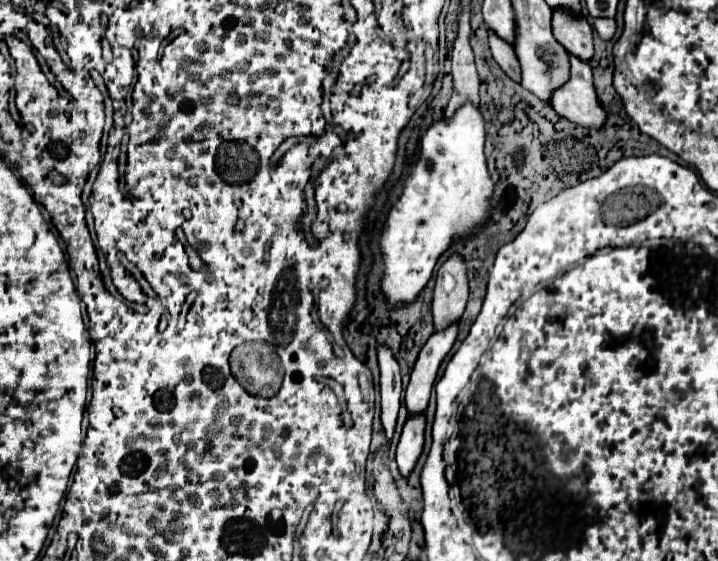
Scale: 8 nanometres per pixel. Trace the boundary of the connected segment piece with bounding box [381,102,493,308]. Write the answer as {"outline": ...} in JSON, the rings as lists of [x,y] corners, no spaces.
{"outline":[[[463,104],[457,114],[451,118],[451,122],[435,122],[421,138],[421,160],[413,168],[411,176],[405,182],[403,194],[393,204],[389,218],[385,222],[385,230],[381,236],[381,252],[385,262],[385,272],[381,280],[381,288],[385,296],[389,298],[389,304],[401,306],[407,302],[413,302],[415,296],[423,290],[427,280],[431,278],[433,266],[437,258],[459,238],[475,234],[477,226],[483,224],[491,214],[491,196],[493,196],[493,182],[487,172],[485,154],[483,154],[483,142],[485,142],[485,128],[483,128],[483,116],[477,106]]]}

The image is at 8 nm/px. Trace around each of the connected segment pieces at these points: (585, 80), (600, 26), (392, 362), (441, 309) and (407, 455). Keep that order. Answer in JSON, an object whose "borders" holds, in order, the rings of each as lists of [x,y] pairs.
{"borders":[[[[569,54],[569,82],[553,90],[551,106],[555,112],[579,126],[601,128],[605,124],[605,110],[595,98],[593,70],[581,58]]],[[[593,18],[593,28],[601,36],[601,40],[611,40],[617,24],[613,18]]],[[[379,344],[377,358],[379,358],[379,368],[381,368],[381,422],[383,422],[387,440],[391,440],[397,412],[401,406],[401,400],[399,400],[401,398],[401,374],[399,374],[399,364],[389,346]]],[[[453,252],[437,272],[433,296],[433,322],[437,330],[461,318],[467,304],[467,296],[467,262],[459,252]]],[[[419,412],[417,416],[407,416],[407,422],[403,424],[403,432],[397,444],[397,464],[399,464],[399,472],[403,476],[407,476],[421,450],[423,450],[423,432],[425,432],[425,414]]]]}

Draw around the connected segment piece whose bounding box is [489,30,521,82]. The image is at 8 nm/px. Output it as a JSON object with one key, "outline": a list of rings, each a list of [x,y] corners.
{"outline":[[[489,30],[489,44],[491,44],[491,52],[493,52],[495,62],[503,68],[503,72],[509,78],[513,78],[515,82],[519,82],[521,80],[521,68],[519,68],[517,56],[515,56],[513,48],[509,46],[509,42],[501,40],[493,30]]]}

